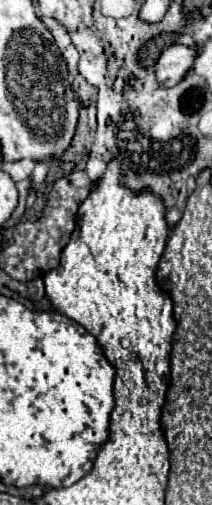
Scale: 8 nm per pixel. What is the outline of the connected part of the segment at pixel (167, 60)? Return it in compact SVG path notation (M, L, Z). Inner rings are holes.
M186 45L168 47L156 61L156 69L154 69L160 87L168 89L174 87L178 81L182 81L190 71L194 57L196 57L194 47L186 47Z

